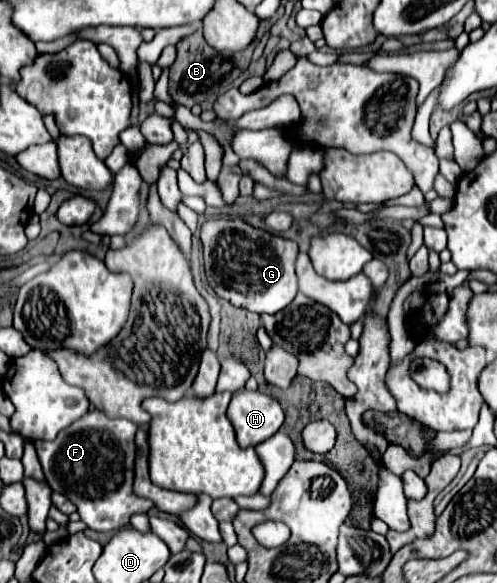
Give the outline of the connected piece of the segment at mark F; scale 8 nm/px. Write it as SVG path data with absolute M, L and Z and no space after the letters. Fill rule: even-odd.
M89 408L85 416L61 430L55 440L37 440L37 456L53 492L67 496L81 514L81 520L97 532L119 530L129 524L131 514L147 512L153 502L133 492L137 424L127 418L107 418L101 410Z

